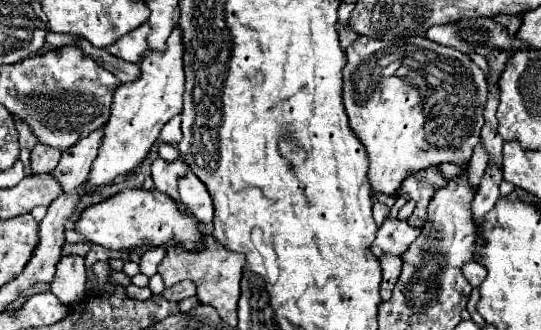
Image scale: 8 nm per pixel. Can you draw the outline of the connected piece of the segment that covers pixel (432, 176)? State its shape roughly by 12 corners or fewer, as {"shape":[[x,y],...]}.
{"shape":[[427,167],[403,179],[415,203],[407,219],[411,227],[423,227],[427,205],[435,189],[445,185],[437,167]]}

